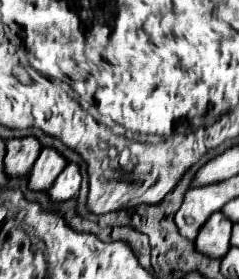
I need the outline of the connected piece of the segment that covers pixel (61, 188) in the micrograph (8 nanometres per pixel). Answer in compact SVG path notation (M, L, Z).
M69 163L61 175L55 179L55 183L49 189L49 195L53 201L67 201L79 193L81 187L81 171L77 163Z

